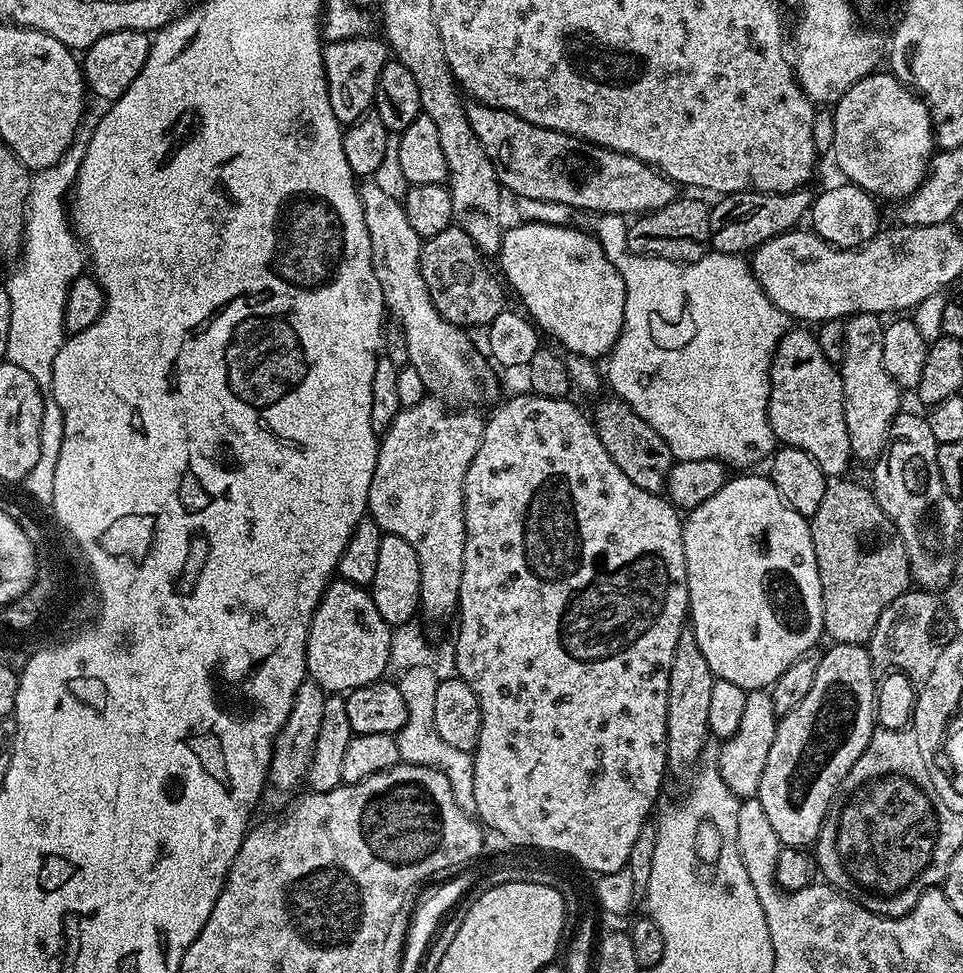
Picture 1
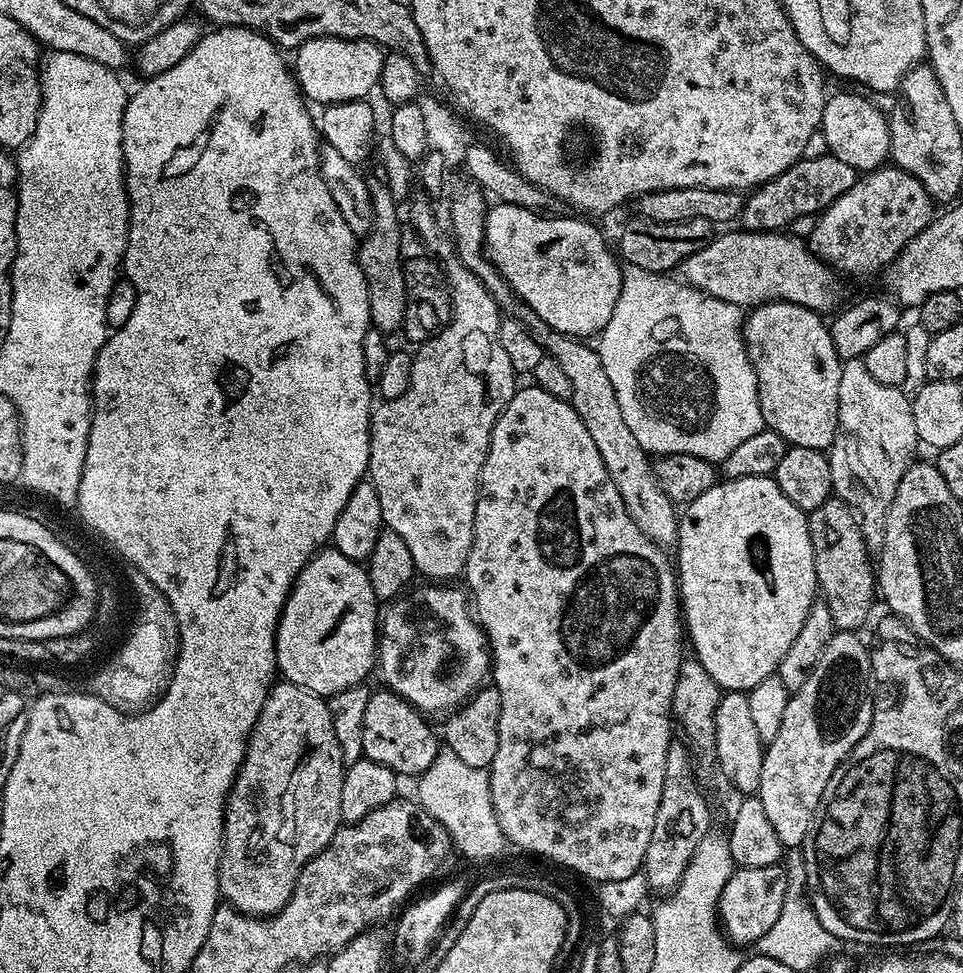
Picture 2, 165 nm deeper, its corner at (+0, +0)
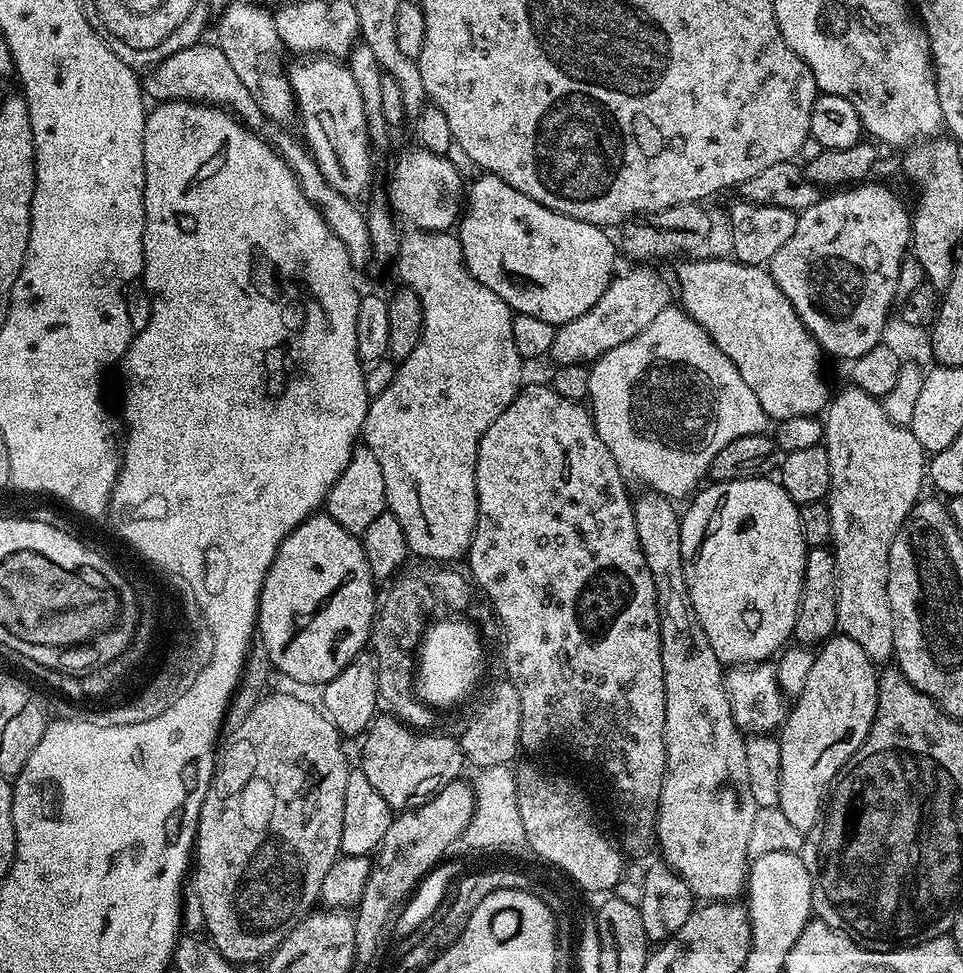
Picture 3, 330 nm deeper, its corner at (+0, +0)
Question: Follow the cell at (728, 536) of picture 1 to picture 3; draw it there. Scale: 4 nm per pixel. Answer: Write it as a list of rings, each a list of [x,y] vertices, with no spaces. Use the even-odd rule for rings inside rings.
[[[755,476],[749,480],[731,480],[721,484],[709,483],[707,485],[709,488],[701,487],[691,497],[690,503],[692,505],[686,510],[683,509],[680,518],[682,566],[686,574],[686,586],[690,594],[690,602],[694,606],[694,614],[698,614],[698,622],[702,622],[702,630],[706,630],[706,638],[710,638],[710,646],[714,646],[714,654],[718,654],[721,664],[725,666],[747,666],[771,661],[793,639],[794,622],[798,618],[804,567],[806,566],[809,547],[802,538],[799,507],[790,498],[790,494],[786,494],[786,490],[779,482],[775,479],[768,479],[764,476]]]

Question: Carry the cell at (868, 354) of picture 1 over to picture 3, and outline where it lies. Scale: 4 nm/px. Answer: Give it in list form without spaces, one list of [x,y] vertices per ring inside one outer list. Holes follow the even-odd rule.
[[[845,386],[837,396],[835,393],[831,397],[823,425],[822,447],[828,451],[832,475],[832,488],[826,503],[832,523],[830,544],[836,554],[836,627],[843,635],[854,638],[873,662],[891,661],[894,656],[894,622],[888,601],[888,555],[904,519],[921,499],[920,487],[926,484],[926,453],[918,438],[914,438],[911,427],[890,422],[877,397],[851,386]]]

